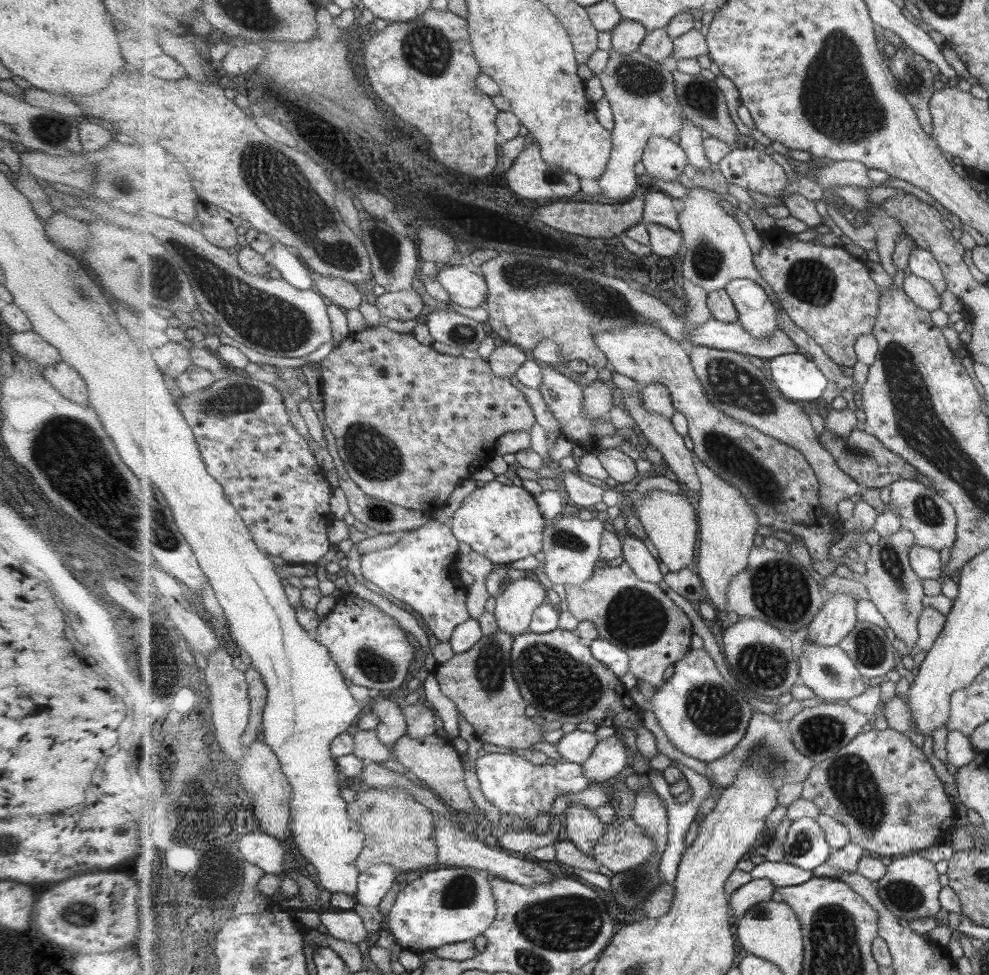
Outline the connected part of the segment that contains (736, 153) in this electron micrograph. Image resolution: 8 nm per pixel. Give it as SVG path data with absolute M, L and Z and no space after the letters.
M754 147L734 148L718 167L729 183L771 197L783 194L790 183L785 170L771 155Z

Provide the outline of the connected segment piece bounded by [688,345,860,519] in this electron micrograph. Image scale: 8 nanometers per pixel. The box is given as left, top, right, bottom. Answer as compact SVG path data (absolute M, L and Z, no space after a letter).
M697 345L690 346L688 351L706 393L718 409L745 424L757 427L763 434L789 443L808 458L820 480L821 506L829 518L839 519L839 504L858 493L860 486L839 468L836 458L821 444L805 410L781 392L773 377L769 378L768 372L751 364L747 355Z

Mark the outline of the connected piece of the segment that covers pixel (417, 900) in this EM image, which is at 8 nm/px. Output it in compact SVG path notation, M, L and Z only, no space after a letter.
M451 868L429 871L407 884L391 907L387 922L395 936L398 949L420 954L431 949L471 941L479 934L485 936L486 930L496 921L497 915L498 906L495 894L492 893L492 881L487 880L485 873L477 869Z

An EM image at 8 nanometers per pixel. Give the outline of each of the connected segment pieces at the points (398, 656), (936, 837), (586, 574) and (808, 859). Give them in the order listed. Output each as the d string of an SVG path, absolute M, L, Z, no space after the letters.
M341 590L334 609L321 622L314 637L328 646L349 682L365 686L372 693L403 684L417 647L391 616L349 590Z
M873 729L869 732L863 732L851 742L846 748L841 749L836 754L833 754L830 758L825 759L823 762L817 763L813 769L811 776L804 782L804 793L802 798L814 802L819 807L822 813L828 814L849 827L852 834L852 842L864 846L867 851L877 854L880 857L889 856L891 858L898 858L914 854L917 850L925 850L925 848L931 848L931 846L939 846L939 844L945 844L945 840L949 838L951 834L951 828L953 826L953 806L949 804L949 798L945 794L945 783L941 782L941 778L937 776L935 768L931 766L931 762L927 760L925 752L915 746L911 742L911 738L906 733L901 733L891 729L878 730Z
M577 515L560 517L546 525L544 537L545 560L540 563L554 586L578 585L591 578L597 560L601 560L602 537L605 533L603 517L580 520Z
M803 817L792 821L784 843L784 852L783 861L814 871L826 864L833 848L818 819Z

